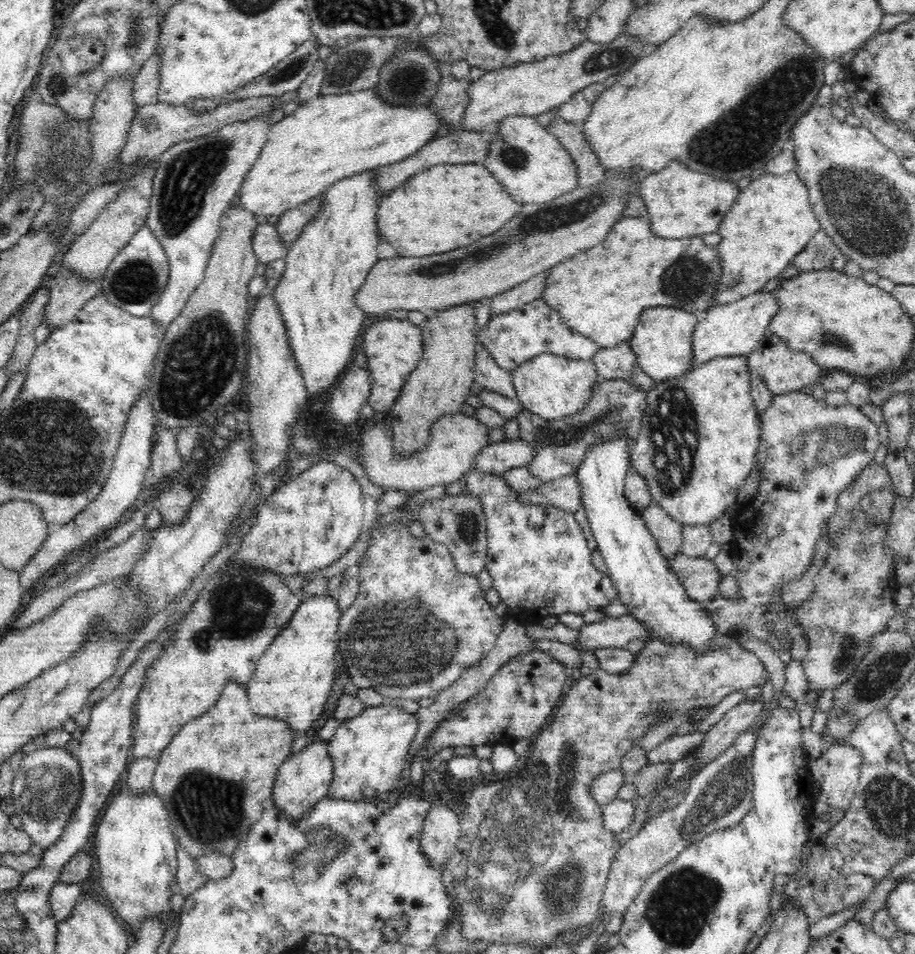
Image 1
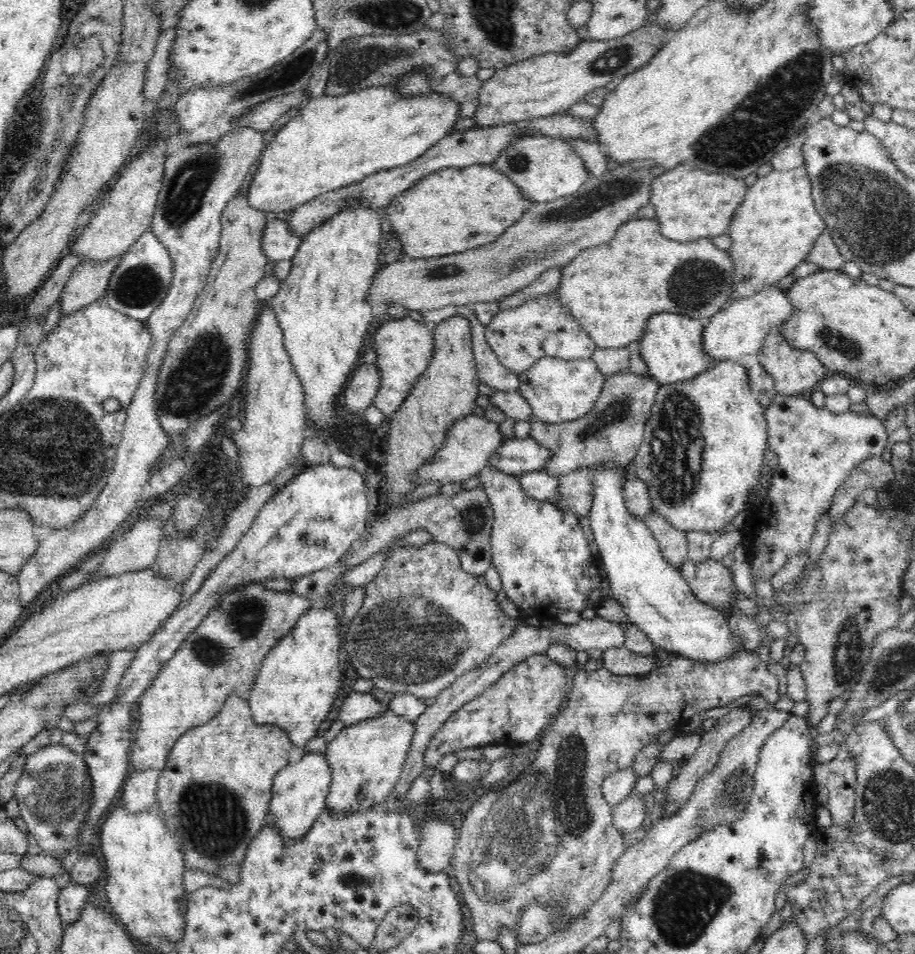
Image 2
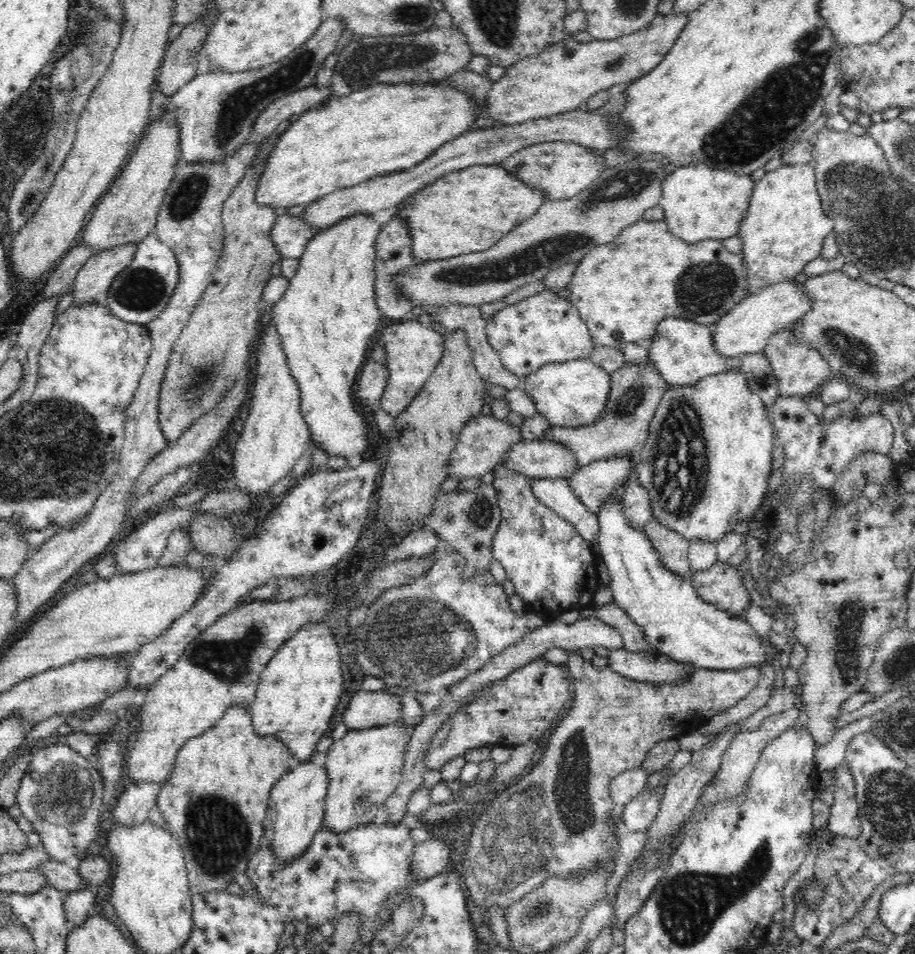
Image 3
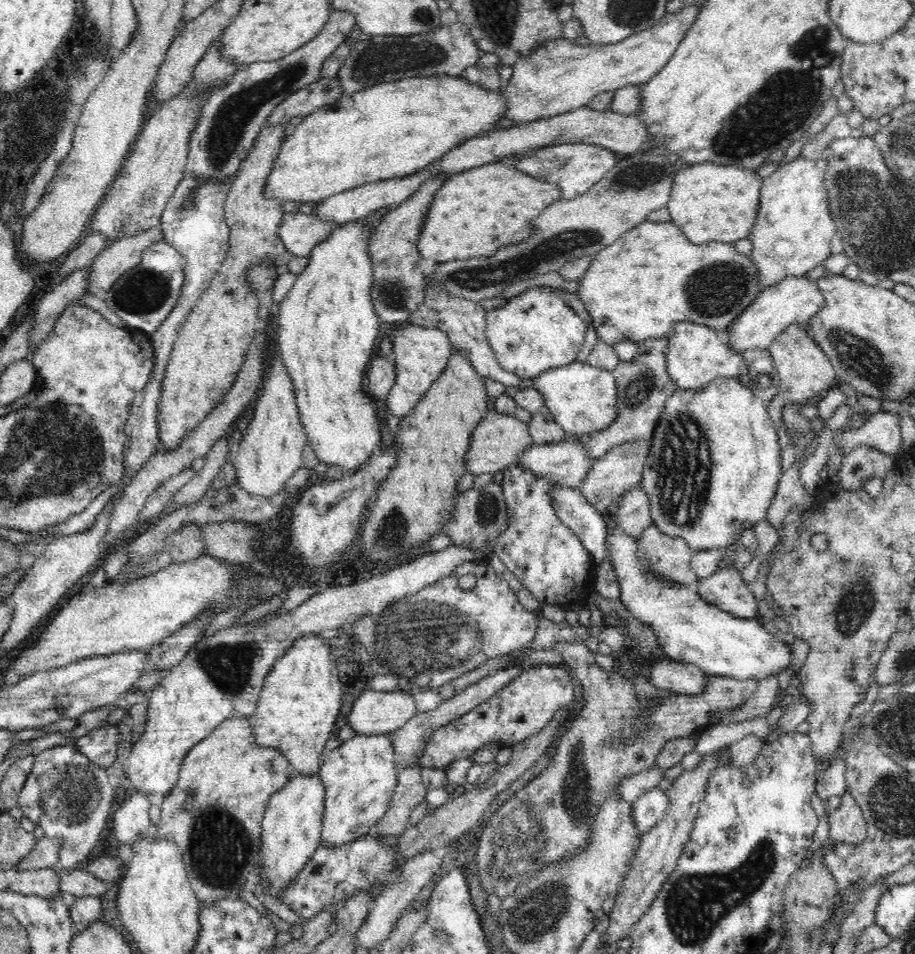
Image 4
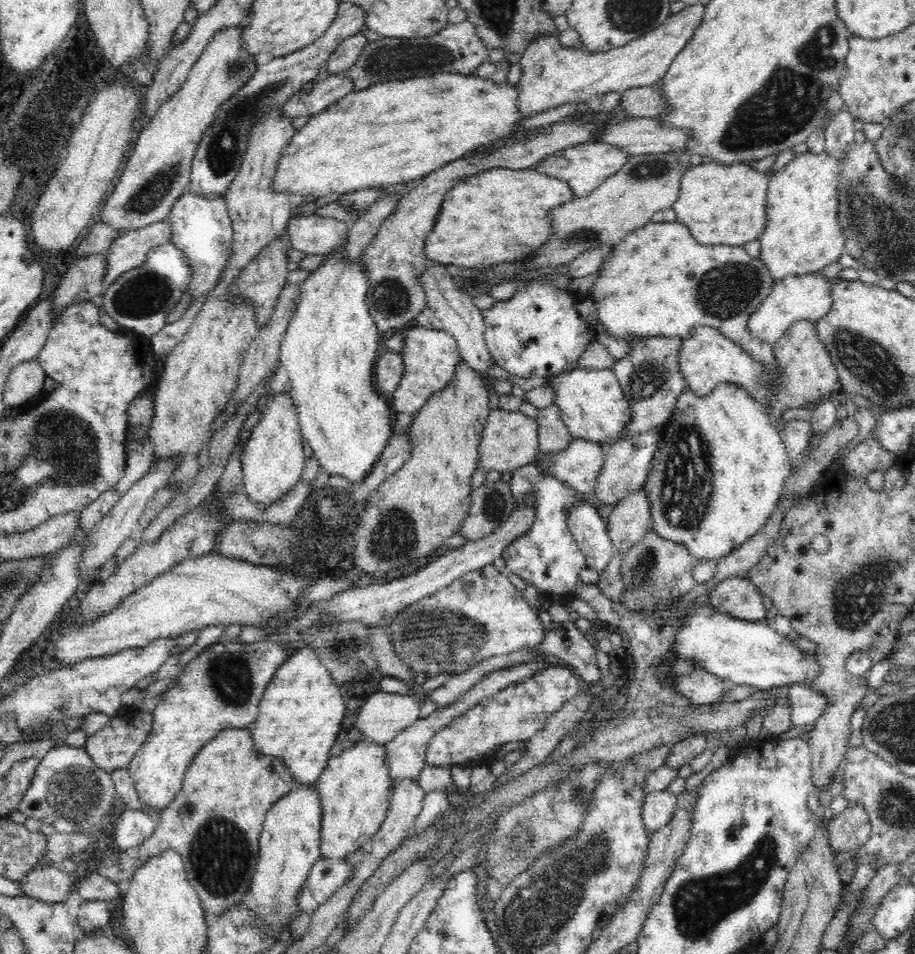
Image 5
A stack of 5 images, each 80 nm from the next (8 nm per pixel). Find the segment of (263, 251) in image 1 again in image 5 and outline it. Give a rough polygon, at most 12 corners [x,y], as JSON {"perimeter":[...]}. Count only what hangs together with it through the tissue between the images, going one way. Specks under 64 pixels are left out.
{"perimeter":[[315,214],[291,216],[291,247],[307,255],[339,249],[344,221]]}

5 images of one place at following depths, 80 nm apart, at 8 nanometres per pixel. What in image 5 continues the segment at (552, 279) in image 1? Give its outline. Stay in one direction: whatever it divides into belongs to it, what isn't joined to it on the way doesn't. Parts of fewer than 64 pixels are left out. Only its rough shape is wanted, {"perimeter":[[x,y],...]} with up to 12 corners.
{"perimeter":[[681,222],[624,235],[586,293],[616,338],[719,330],[776,384],[742,246]]}

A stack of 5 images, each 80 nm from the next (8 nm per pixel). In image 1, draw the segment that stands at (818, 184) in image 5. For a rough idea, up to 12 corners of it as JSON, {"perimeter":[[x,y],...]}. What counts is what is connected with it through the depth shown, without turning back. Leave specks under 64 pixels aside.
{"perimeter":[[797,170],[736,197],[711,306],[778,278],[821,229]]}

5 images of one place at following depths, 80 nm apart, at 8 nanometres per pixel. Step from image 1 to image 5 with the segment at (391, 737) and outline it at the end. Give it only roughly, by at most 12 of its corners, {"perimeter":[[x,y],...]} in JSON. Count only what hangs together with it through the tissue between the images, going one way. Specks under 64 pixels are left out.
{"perimeter":[[358,741],[315,782],[321,856],[363,853],[386,818],[386,745]]}

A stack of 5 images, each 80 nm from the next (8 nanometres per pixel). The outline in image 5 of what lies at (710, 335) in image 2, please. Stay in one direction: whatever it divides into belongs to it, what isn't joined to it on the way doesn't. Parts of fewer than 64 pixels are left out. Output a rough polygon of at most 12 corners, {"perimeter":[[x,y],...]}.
{"perimeter":[[789,275],[747,320],[770,344],[832,308],[832,279]]}

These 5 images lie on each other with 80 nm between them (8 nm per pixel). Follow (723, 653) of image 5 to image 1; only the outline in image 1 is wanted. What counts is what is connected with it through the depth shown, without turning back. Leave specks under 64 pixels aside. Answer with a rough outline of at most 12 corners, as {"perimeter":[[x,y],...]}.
{"perimeter":[[630,439],[575,472],[597,548],[629,614],[705,653],[716,631],[625,498]]}

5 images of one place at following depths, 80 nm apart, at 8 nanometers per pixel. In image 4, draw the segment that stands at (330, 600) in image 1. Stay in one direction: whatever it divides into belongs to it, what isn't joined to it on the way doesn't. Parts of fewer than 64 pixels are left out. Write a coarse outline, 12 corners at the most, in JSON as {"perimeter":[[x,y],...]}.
{"perimeter":[[324,633],[295,638],[250,716],[256,742],[319,772],[342,704]]}

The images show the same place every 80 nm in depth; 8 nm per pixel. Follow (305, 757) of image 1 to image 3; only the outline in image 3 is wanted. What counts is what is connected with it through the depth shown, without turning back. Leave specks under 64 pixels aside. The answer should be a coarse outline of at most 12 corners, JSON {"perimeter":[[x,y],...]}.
{"perimeter":[[326,767],[288,769],[272,787],[263,842],[299,857],[323,824]]}

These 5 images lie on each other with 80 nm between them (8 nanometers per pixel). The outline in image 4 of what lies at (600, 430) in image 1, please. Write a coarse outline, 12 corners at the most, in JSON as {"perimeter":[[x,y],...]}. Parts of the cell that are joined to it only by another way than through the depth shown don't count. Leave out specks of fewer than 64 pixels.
{"perimeter":[[667,337],[613,370],[615,421],[573,435],[592,458],[649,440],[668,397]]}

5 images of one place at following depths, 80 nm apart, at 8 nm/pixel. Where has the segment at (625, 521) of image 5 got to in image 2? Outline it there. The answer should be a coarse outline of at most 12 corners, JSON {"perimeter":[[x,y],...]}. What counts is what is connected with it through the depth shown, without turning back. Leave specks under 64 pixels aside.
{"perimeter":[[633,466],[623,475],[623,498],[630,514],[646,520],[652,512],[647,484]]}

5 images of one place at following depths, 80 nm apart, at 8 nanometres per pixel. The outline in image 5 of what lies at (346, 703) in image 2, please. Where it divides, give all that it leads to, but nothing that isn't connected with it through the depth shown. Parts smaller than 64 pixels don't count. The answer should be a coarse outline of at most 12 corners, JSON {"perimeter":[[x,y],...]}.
{"perimeter":[[374,691],[355,726],[385,745],[420,716],[411,694]]}

